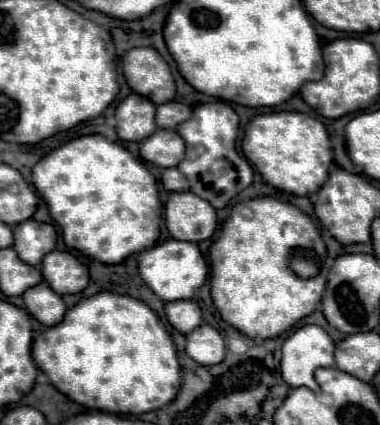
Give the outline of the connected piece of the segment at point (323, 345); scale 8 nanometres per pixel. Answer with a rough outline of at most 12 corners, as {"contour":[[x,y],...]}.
{"contour":[[302,326],[282,346],[290,388],[318,392],[314,370],[334,366],[334,342]]}

